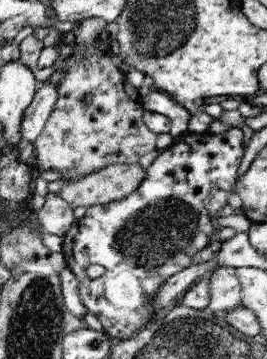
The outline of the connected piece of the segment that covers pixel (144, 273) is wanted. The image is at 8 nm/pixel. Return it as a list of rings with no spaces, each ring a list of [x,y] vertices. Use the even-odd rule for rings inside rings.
[[[229,128],[221,133],[182,132],[180,136],[173,137],[171,144],[159,152],[150,166],[144,168],[144,180],[140,180],[140,186],[134,192],[120,200],[88,207],[84,216],[62,236],[62,253],[67,267],[78,279],[82,304],[97,316],[102,330],[113,341],[130,338],[138,332],[138,328],[142,328],[142,324],[157,316],[158,312],[150,312],[150,296],[158,292],[168,276],[190,266],[190,258],[196,252],[209,246],[217,225],[205,207],[205,200],[211,188],[218,187],[230,193],[235,186],[236,172],[246,148],[242,137],[242,129],[238,128]],[[90,264],[104,266],[104,274],[95,279],[88,278],[86,268]]]

